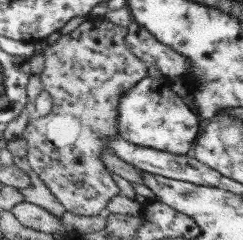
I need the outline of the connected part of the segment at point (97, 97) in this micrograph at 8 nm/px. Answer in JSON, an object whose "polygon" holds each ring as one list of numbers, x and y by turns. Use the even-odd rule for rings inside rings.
{"polygon":[[91,17,70,34,62,35,43,50,44,70,41,82,44,91,53,99,52,109,46,116,36,116,27,123,20,137,27,144,27,159,31,169,63,204,66,211,80,216,96,216,106,212,106,204,120,191,110,171,104,167,101,156,107,152,105,138,119,137,118,107,120,99,147,77,149,63,140,60,125,41,128,27,116,26,103,17]]}

